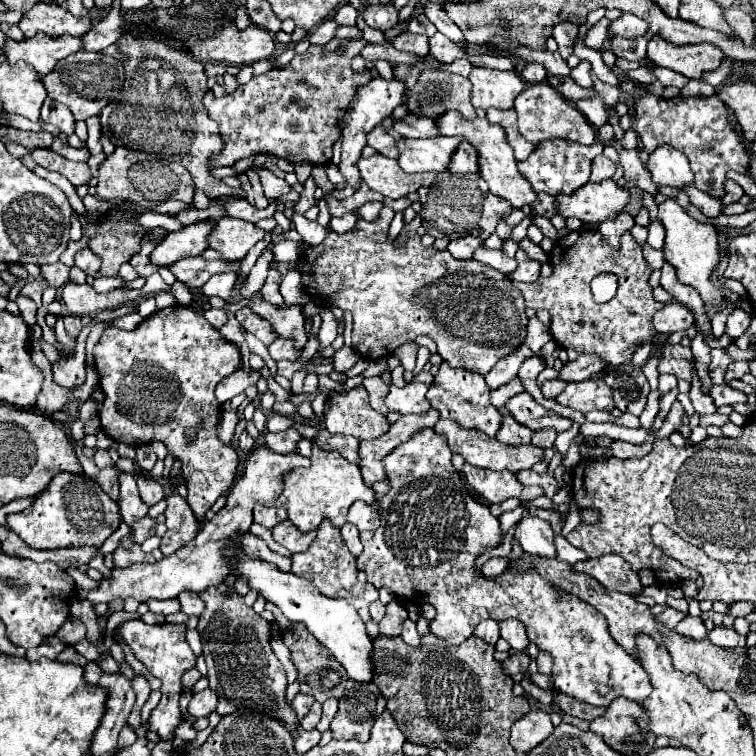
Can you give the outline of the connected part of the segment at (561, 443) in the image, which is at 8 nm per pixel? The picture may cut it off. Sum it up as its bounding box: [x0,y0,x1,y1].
[555,422,580,460]

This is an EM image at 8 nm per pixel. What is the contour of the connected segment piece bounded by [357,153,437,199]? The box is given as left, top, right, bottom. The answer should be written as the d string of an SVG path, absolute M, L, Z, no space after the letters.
M375 153L369 159L359 159L357 167L359 167L363 181L371 189L375 189L375 191L379 191L379 193L383 193L385 197L391 197L391 199L405 197L407 193L417 191L423 185L427 187L437 177L435 171L415 173L415 175L403 173L397 159L389 159L389 157L379 155L379 153Z

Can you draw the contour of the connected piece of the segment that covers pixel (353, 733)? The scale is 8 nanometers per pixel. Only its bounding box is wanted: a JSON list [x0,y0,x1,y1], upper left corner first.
[331,683,385,741]

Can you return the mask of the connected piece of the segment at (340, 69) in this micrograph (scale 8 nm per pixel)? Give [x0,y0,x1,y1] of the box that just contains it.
[203,37,372,169]

